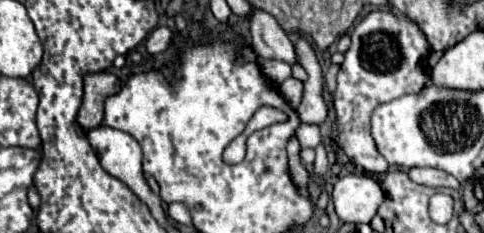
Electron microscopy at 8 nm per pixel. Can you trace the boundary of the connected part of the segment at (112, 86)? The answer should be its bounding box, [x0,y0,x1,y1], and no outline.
[77,72,121,128]

